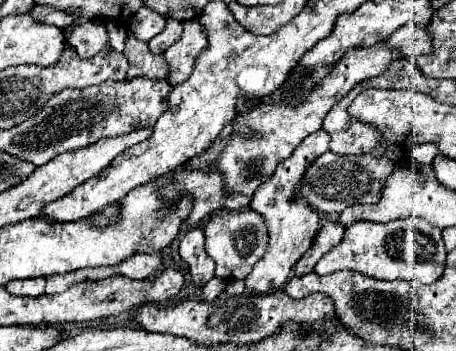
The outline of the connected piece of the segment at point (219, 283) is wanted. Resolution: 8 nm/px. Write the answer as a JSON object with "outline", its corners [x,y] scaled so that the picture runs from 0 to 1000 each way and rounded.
{"outline":[[[465,792],[447,821],[443,821],[443,855],[447,860],[465,860],[491,821],[491,798],[482,792]]]}

